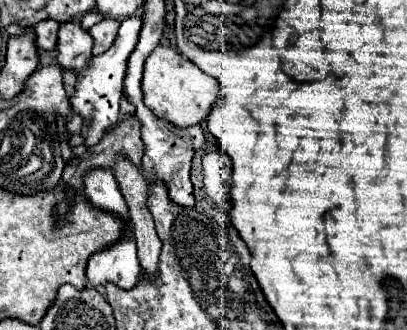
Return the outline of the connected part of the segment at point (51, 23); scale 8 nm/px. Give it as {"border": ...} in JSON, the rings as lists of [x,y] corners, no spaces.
{"border":[[[47,18],[43,22],[39,22],[37,26],[33,26],[35,34],[37,34],[37,46],[41,50],[55,50],[57,46],[57,30],[59,30],[59,22]]]}

